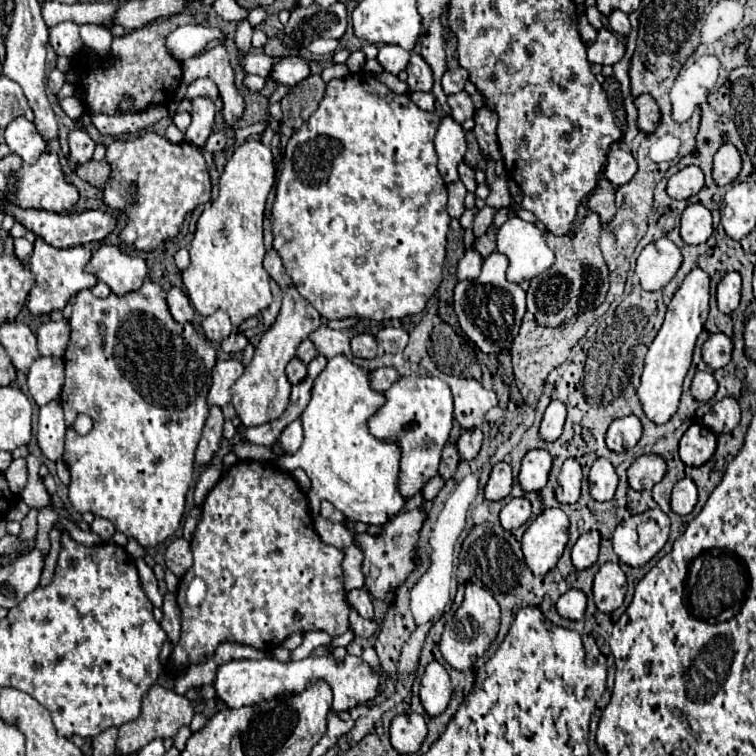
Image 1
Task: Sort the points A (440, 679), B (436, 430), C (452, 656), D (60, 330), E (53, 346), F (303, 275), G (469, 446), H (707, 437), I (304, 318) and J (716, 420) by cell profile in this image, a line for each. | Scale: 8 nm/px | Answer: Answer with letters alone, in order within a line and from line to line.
A
B
C
D E
F
G
H
I
J

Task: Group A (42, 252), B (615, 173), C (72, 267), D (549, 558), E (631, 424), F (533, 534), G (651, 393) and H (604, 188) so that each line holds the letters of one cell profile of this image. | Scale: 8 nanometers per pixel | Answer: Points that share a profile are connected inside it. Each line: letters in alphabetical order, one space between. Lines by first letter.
A C
B
D F
E
G
H

